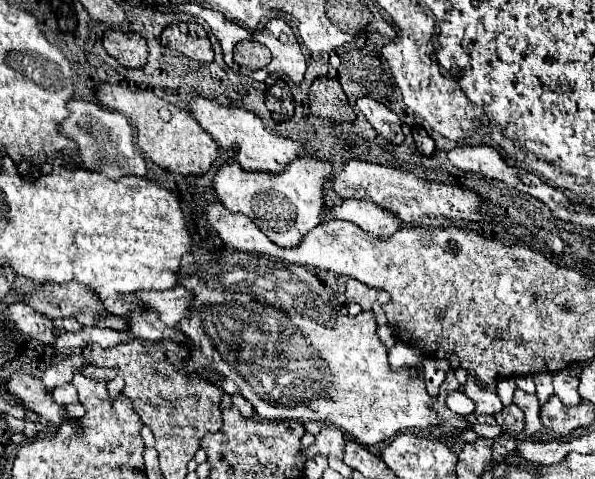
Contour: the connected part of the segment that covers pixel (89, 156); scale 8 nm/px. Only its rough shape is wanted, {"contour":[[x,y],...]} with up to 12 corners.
{"contour":[[68,102],[58,132],[80,166],[144,176],[134,126],[96,102]]}

